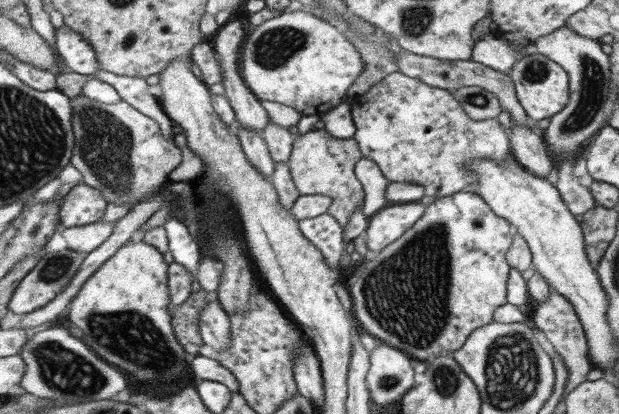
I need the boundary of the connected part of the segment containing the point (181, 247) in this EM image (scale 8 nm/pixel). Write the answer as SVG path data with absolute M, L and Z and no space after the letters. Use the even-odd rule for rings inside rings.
M172 218L165 223L164 227L168 232L172 257L196 274L203 259L201 245L190 235L187 226L184 222Z

